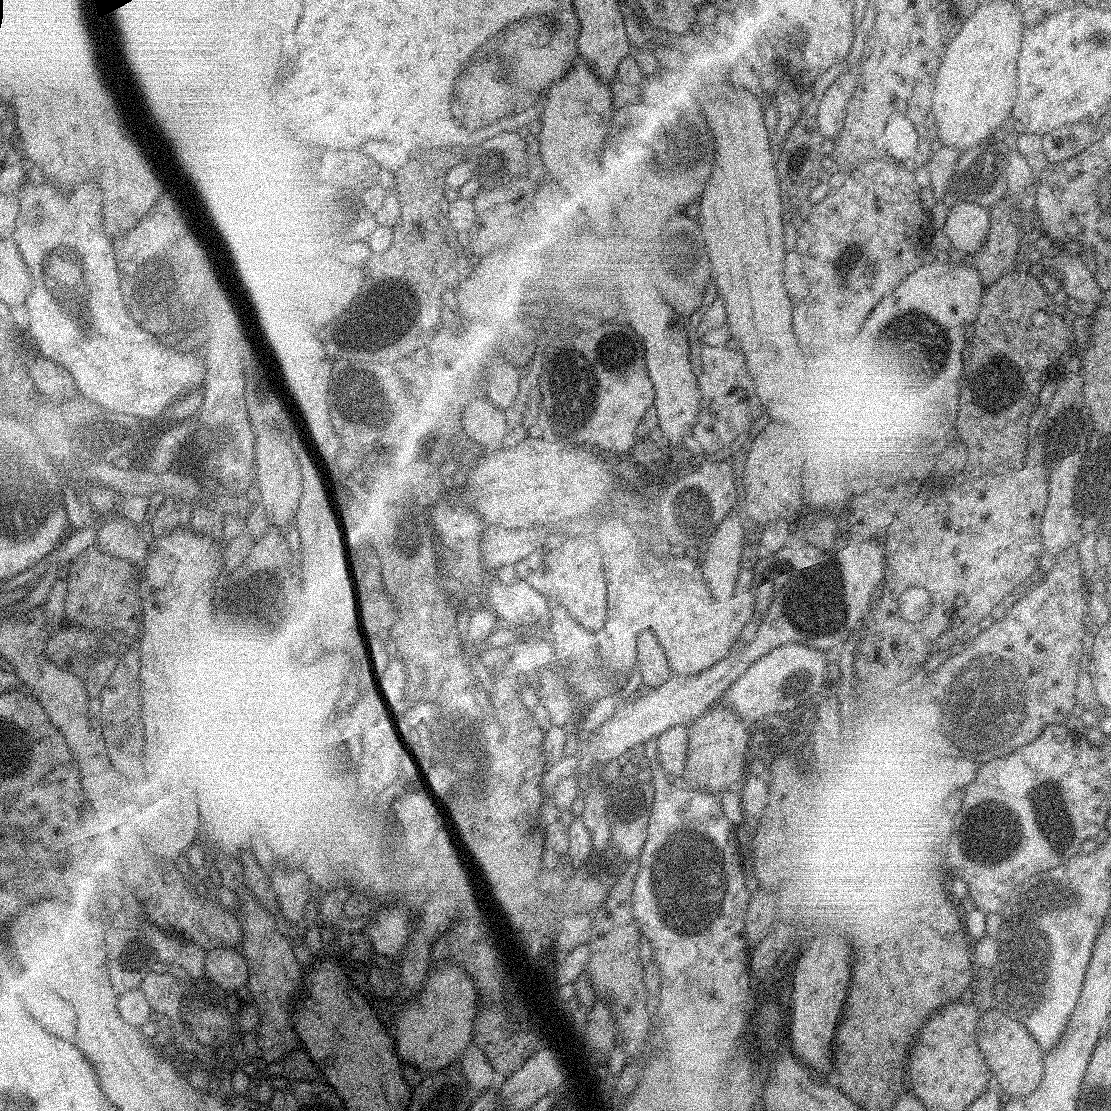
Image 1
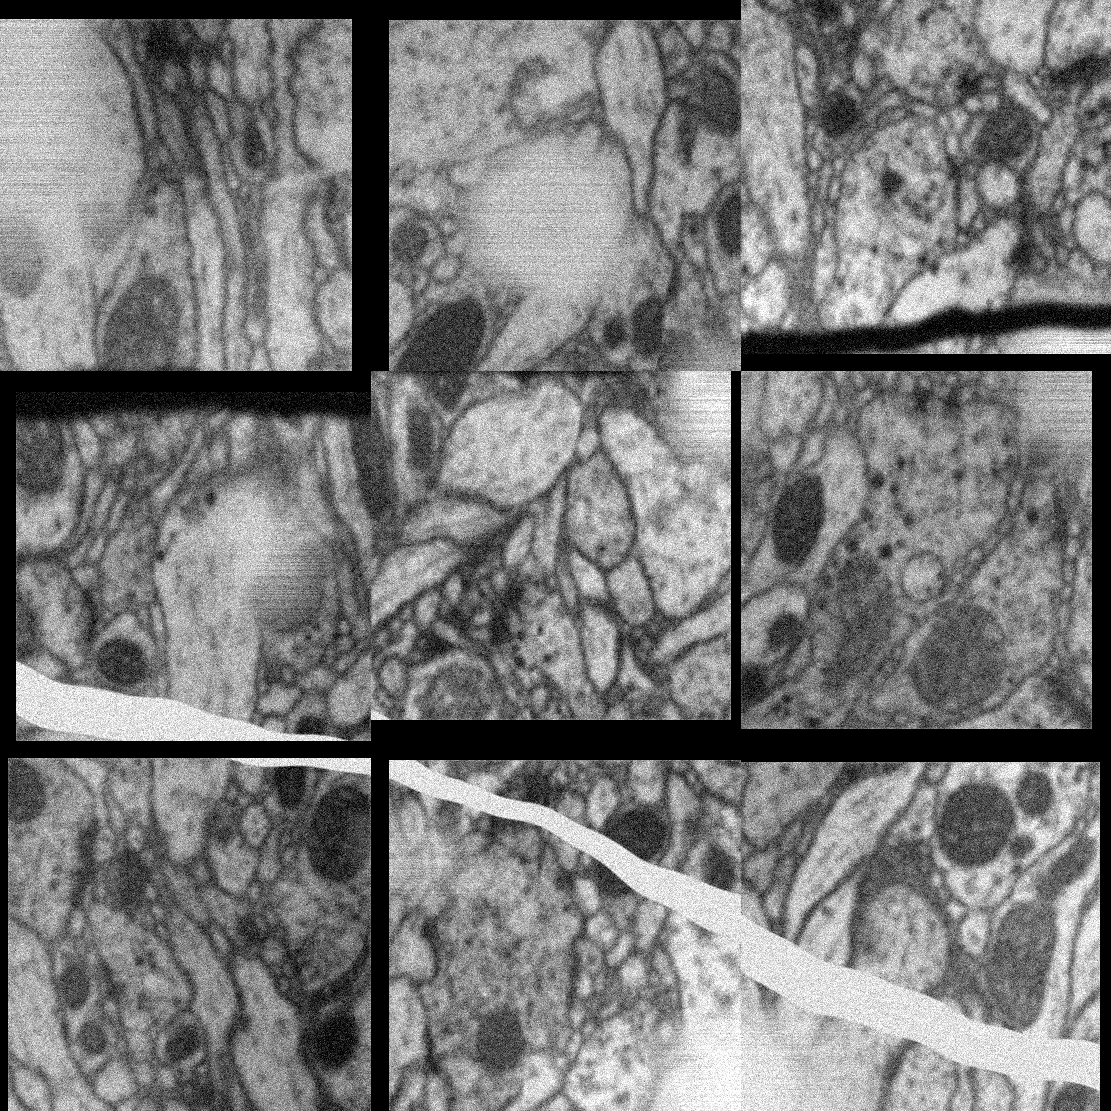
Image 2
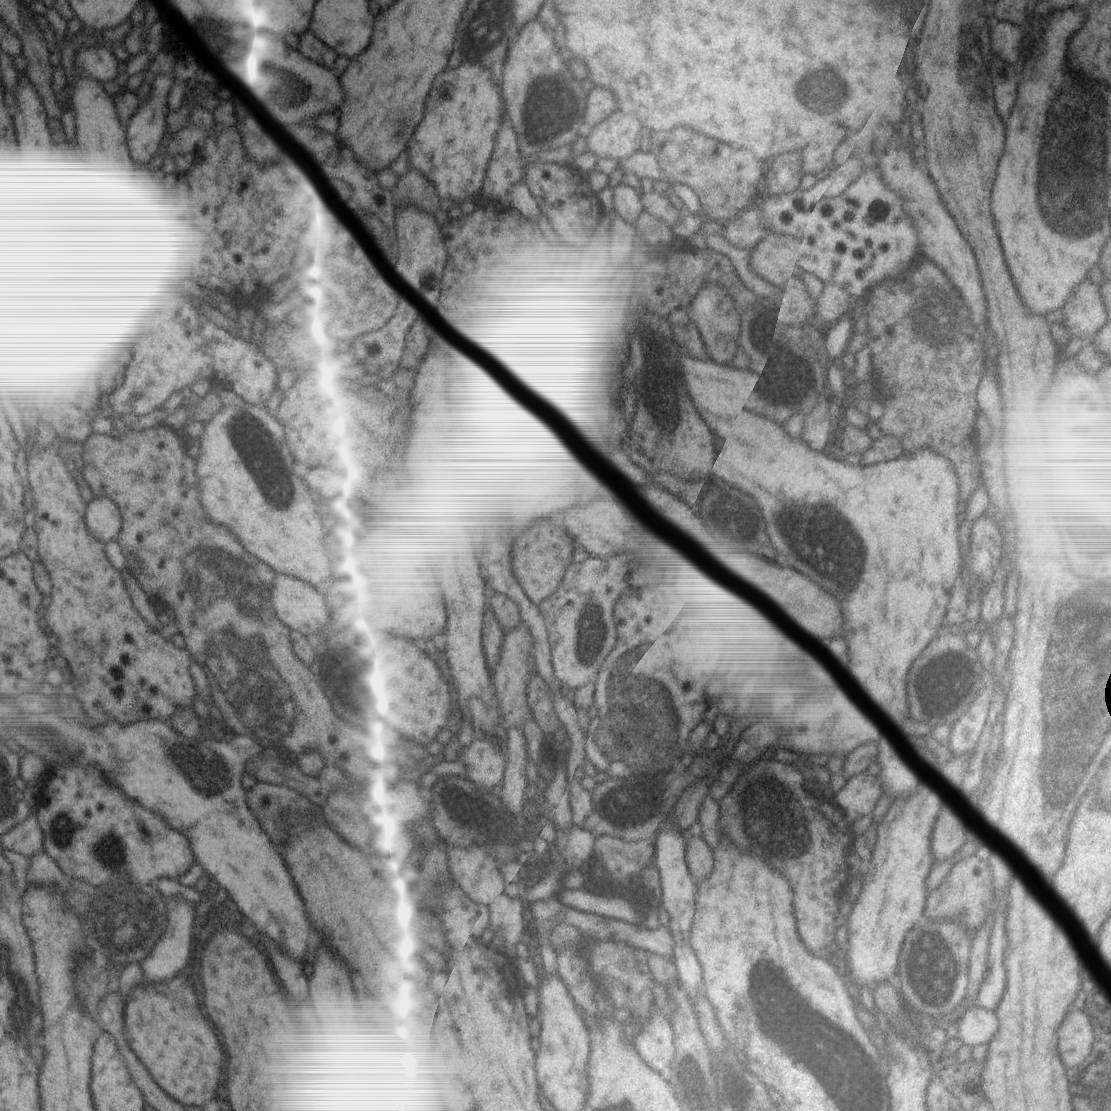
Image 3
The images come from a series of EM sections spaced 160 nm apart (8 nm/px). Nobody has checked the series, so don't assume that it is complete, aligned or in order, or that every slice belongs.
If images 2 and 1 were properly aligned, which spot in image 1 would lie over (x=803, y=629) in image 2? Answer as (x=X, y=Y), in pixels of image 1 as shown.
(x=832, y=671)

